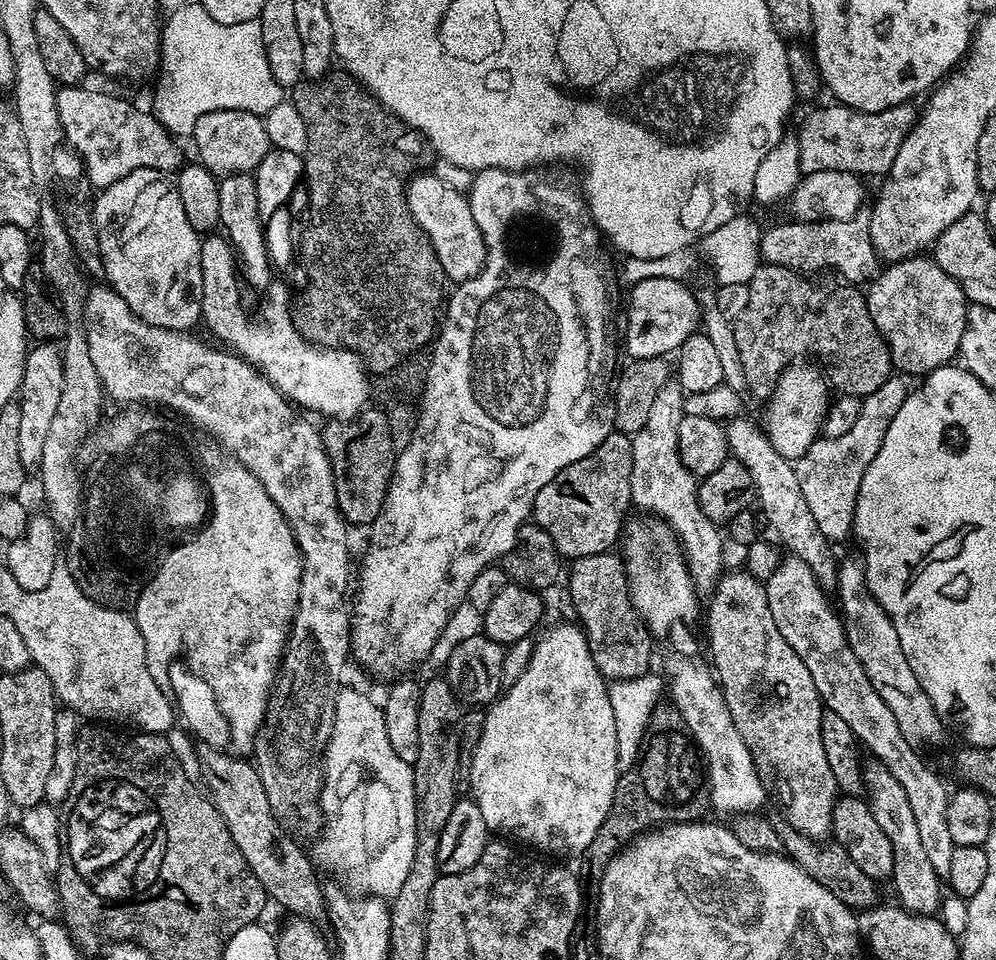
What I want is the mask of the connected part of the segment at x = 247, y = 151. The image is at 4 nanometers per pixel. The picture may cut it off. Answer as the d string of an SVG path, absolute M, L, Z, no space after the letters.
M210 110L210 114L202 114L194 126L190 140L191 143L196 143L199 163L217 178L239 172L255 173L262 158L266 158L270 151L263 119L246 110Z

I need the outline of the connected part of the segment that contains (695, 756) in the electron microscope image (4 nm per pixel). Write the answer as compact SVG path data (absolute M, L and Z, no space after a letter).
M671 702L661 704L653 721L652 733L646 734L646 740L642 740L642 736L644 734L640 734L633 753L639 763L634 770L621 775L614 790L610 814L606 814L606 822L598 826L598 834L594 834L594 842L590 842L586 850L586 856L592 860L607 861L647 829L665 822L699 820L705 815L705 761L676 705Z

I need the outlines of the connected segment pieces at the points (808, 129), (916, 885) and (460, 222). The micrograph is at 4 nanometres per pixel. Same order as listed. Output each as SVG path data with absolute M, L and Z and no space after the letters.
M832 102L829 108L816 108L800 124L798 142L801 173L838 170L854 172L861 178L883 177L890 170L898 146L916 123L918 108L915 103L899 104L881 112L859 112L842 103Z
M865 763L862 768L866 799L878 827L886 833L886 838L890 838L890 846L894 850L890 883L896 887L896 896L900 899L897 900L899 907L918 916L936 916L940 908L942 880L936 876L933 866L930 866L930 861L926 858L921 835L918 834L917 821L910 810L909 799L906 798L901 783L891 776L890 770L884 764L871 763Z
M434 174L420 175L413 175L407 181L408 209L414 222L418 222L418 226L426 234L426 238L430 238L430 246L434 246L434 254L438 254L438 262L442 262L445 277L449 281L463 282L479 276L484 269L488 247L484 245L478 222L474 222L467 195L461 189L442 182L442 178Z

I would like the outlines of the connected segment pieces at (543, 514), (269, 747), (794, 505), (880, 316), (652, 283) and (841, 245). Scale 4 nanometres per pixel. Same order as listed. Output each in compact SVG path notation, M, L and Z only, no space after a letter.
M609 431L607 438L590 455L554 474L554 478L538 490L531 519L550 534L561 557L569 561L615 549L630 516L628 508L633 507L631 477L632 436Z
M96 282L96 284L87 289L84 297L84 314L82 323L84 325L84 333L86 334L86 342L90 346L90 358L94 362L94 370L98 370L98 378L100 383L104 385L104 391L109 397L112 396L116 400L121 400L124 406L155 406L157 409L164 410L169 405L174 408L180 408L181 412L187 412L188 416L192 416L193 420L200 421L205 428L210 428L217 435L224 437L232 448L240 451L241 459L248 463L249 467L256 469L257 475L265 484L269 484L269 492L279 500L281 507L284 507L288 525L292 527L292 536L296 539L296 544L300 547L300 554L304 561L304 569L302 570L302 578L300 579L300 597L296 603L296 612L292 616L290 625L290 643L287 645L283 660L280 661L280 671L276 677L276 683L273 687L271 696L268 697L268 715L264 717L264 725L260 727L256 734L256 743L254 745L254 763L258 774L262 778L262 786L266 790L266 798L270 798L270 806L274 810L274 814L289 829L295 830L301 824L304 828L312 828L321 823L320 814L320 788L324 785L324 751L330 742L330 734L334 730L334 710L336 709L336 699L342 687L340 675L344 672L344 663L350 660L350 608L344 604L344 595L349 595L350 584L348 588L348 531L349 525L346 523L343 514L338 506L338 498L336 497L336 479L332 473L330 466L330 458L324 449L324 438L319 427L315 428L307 415L301 414L289 401L284 399L283 394L279 392L272 383L267 380L260 371L242 357L233 354L231 351L225 350L223 347L211 348L204 340L192 336L191 331L175 332L169 328L162 326L154 326L147 324L142 318L138 318L130 310L130 306L126 306L123 298L113 292L107 283Z
M739 415L731 417L727 421L726 427L724 429L724 433L726 434L726 438L728 439L728 450L729 453L742 464L745 471L747 472L747 479L750 481L750 484L752 482L753 486L756 487L756 496L758 499L760 499L760 508L759 511L762 513L764 511L764 516L766 519L768 519L768 524L772 528L776 528L776 536L778 539L781 540L782 543L785 544L786 547L788 547L787 551L791 553L793 556L797 556L798 558L802 558L802 562L806 562L806 566L810 566L810 570L814 574L814 578L818 578L818 582L822 585L822 587L826 590L832 590L836 588L836 570L838 567L838 556L835 556L834 553L832 553L833 545L829 542L829 540L826 539L826 537L822 534L822 530L818 530L818 522L814 522L814 514L810 514L810 505L806 502L805 496L802 495L802 486L798 482L798 474L796 473L796 465L793 463L793 461L788 460L783 456L782 454L778 454L778 450L774 450L774 446L770 441L768 441L768 437L764 435L764 429L761 427L759 423L751 424L750 421L745 419L745 415Z
M927 255L911 256L909 260L888 264L885 269L866 288L870 318L874 318L874 326L878 326L882 338L888 344L893 369L897 373L905 372L900 373L905 377L923 378L934 369L944 367L959 353L962 334L966 330L969 298L962 286L958 286L958 282L954 282L954 278L950 278L950 274L946 274L946 270L942 270L942 266L938 266L935 259Z
M646 278L634 285L627 294L629 322L631 327L622 332L622 338L628 343L627 355L633 360L667 357L668 352L675 353L697 331L702 324L702 309L694 291L687 288L683 279Z
M863 219L817 220L791 222L765 227L760 233L759 259L765 264L777 264L797 270L808 268L833 268L841 272L845 281L860 286L877 275L878 257L872 251L868 225Z

